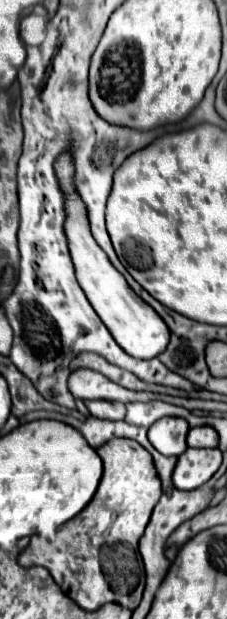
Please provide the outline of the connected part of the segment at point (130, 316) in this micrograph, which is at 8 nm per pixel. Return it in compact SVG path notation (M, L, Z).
M61 152L55 160L55 176L59 180L59 188L65 194L65 236L67 236L67 244L69 244L69 254L75 266L75 274L77 274L77 282L83 288L87 300L91 302L93 310L97 312L97 316L103 320L103 324L109 328L111 336L115 338L115 342L131 356L141 358L141 360L149 360L155 358L157 354L161 354L167 348L169 342L169 330L167 324L155 314L155 310L151 310L151 306L147 306L127 284L127 280L123 278L123 274L109 262L107 254L101 250L101 246L95 242L93 234L91 234L91 226L89 226L89 218L87 218L87 206L81 200L81 196L77 194L75 188L75 164L69 152Z

